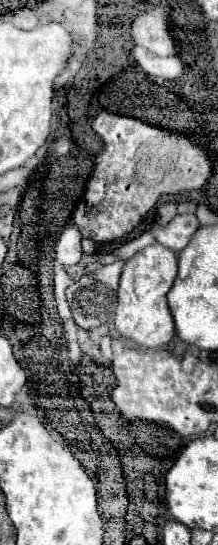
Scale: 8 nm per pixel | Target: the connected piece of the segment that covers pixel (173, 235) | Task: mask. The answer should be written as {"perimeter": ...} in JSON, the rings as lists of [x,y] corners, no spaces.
{"perimeter":[[[177,214],[165,228],[155,228],[153,234],[157,242],[163,244],[165,248],[173,252],[181,252],[189,244],[197,228],[199,228],[199,222],[195,214]]]}

